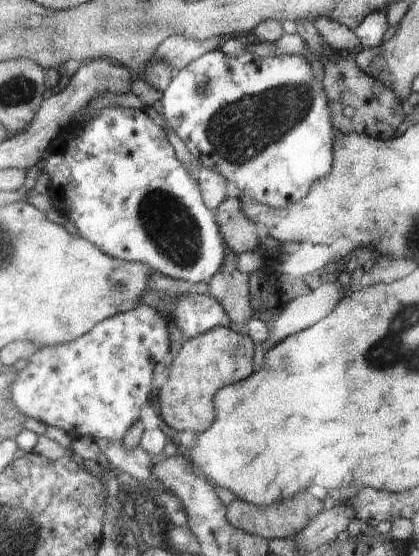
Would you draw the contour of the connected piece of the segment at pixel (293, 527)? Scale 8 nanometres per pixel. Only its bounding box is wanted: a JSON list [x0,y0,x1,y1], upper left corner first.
[226,492,322,540]

